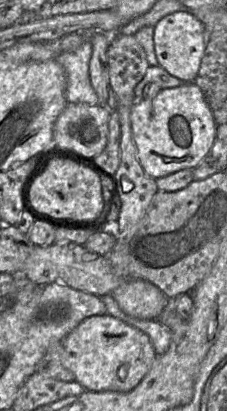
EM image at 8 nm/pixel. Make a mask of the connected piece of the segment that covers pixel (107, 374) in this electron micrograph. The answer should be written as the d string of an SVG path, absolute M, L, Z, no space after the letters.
M108 314L95 315L86 318L64 338L62 347L63 347L64 367L74 374L75 381L78 382L80 385L82 385L86 391L94 391L94 392L104 392L104 391L127 392L132 390L147 375L147 373L150 371L157 357L152 342L147 334L145 334L143 331L139 330L138 328L131 326L123 322L122 320L112 317Z

